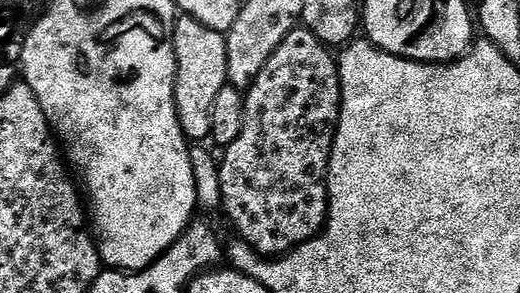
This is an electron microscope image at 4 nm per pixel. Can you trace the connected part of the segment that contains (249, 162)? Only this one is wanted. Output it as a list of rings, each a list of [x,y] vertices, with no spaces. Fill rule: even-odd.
[[[303,25],[296,27],[295,30],[289,33],[289,37],[285,37],[285,41],[281,41],[281,45],[277,45],[277,53],[273,53],[273,57],[269,57],[269,61],[265,61],[265,69],[261,69],[261,73],[257,73],[257,77],[250,87],[246,88],[243,100],[241,137],[237,137],[237,141],[233,141],[233,145],[225,148],[221,155],[219,193],[222,210],[227,210],[227,215],[231,218],[232,225],[235,226],[234,234],[238,238],[244,239],[260,255],[264,257],[286,255],[287,252],[292,251],[300,243],[305,243],[308,239],[312,239],[314,235],[319,234],[323,226],[327,224],[327,170],[331,160],[331,150],[335,144],[335,133],[339,129],[339,108],[342,101],[343,89],[339,86],[339,69],[336,56],[328,50],[316,35]]]

